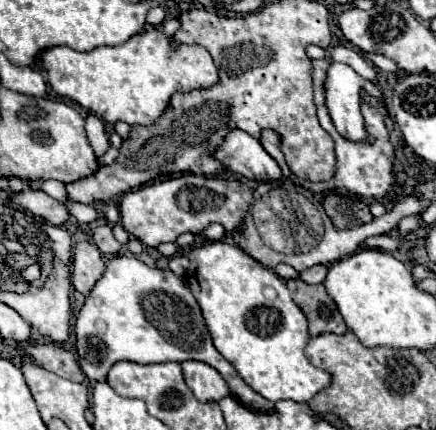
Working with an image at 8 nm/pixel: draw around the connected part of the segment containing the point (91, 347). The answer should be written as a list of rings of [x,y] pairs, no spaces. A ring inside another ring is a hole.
[[[117,255],[107,261],[107,269],[95,283],[75,321],[77,353],[85,375],[91,381],[105,381],[117,361],[165,363],[197,359],[215,367],[227,381],[231,393],[251,411],[271,413],[273,401],[255,393],[235,371],[235,367],[215,349],[205,327],[201,309],[181,277],[167,269],[155,269],[135,257]]]

